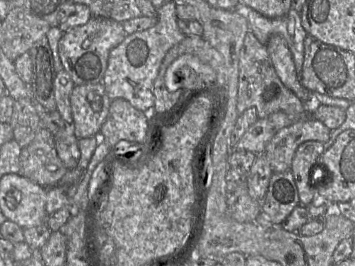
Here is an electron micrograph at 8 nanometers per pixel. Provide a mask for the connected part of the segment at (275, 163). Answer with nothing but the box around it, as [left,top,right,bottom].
[264,117,330,173]

